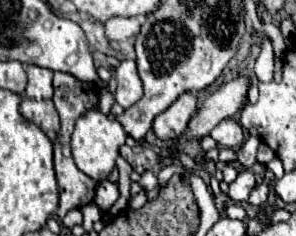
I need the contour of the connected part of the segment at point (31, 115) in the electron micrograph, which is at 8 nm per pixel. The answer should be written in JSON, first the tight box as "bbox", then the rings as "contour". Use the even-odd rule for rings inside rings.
{"bbox":[20,98,60,140],"contour":[[[22,98],[20,104],[20,114],[24,118],[28,118],[30,122],[34,122],[50,140],[56,140],[58,128],[60,128],[60,120],[58,120],[58,112],[52,104],[52,100],[30,100],[30,98]]]}

